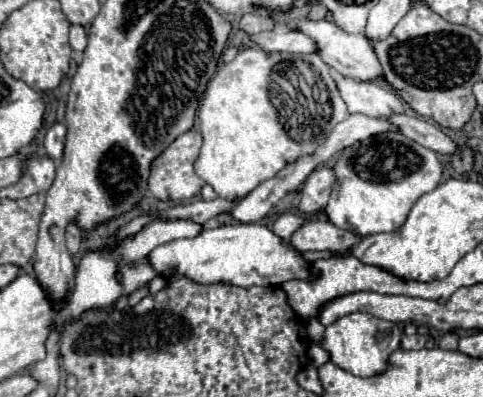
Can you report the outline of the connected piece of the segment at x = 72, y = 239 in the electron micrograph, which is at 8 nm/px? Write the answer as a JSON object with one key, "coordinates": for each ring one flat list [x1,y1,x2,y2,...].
{"coordinates":[[70,222,70,226,66,226,66,246,70,254,78,252,80,240,82,240,82,230,76,226,76,222]]}

